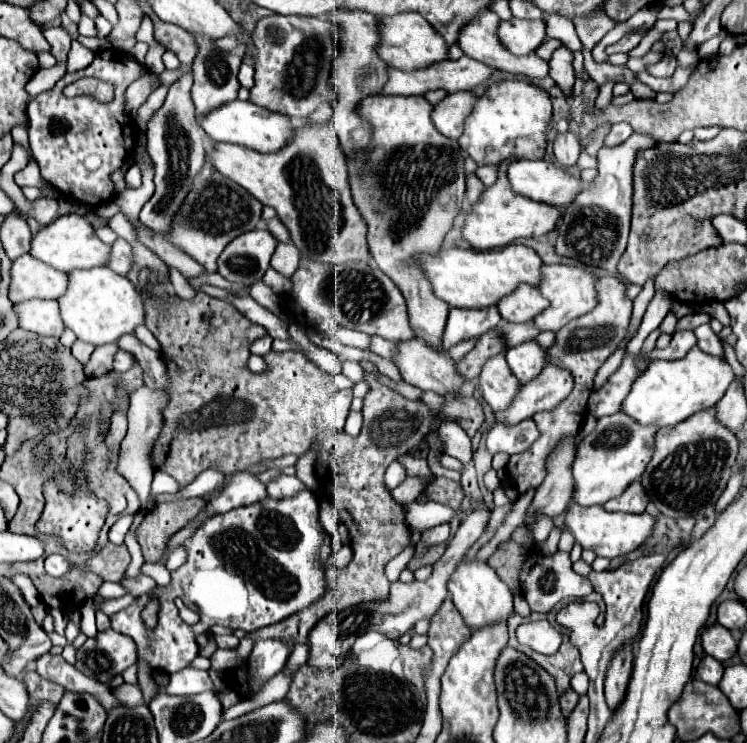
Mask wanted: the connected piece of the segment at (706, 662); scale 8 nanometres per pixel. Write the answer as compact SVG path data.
M704 656L696 668L698 678L708 684L718 684L722 678L722 672L724 672L724 666L716 658L710 658L710 656Z

